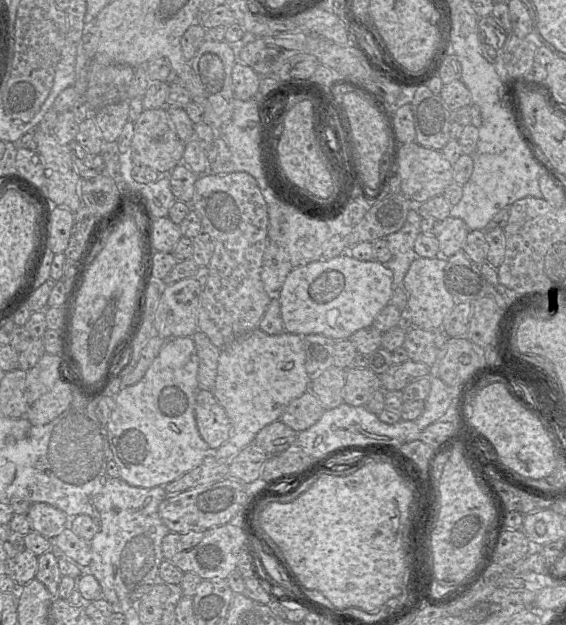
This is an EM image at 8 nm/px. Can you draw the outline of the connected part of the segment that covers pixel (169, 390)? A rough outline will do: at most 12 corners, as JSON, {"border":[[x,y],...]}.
{"border":[[192,337],[165,340],[106,423],[120,477],[164,487],[215,451]]}

